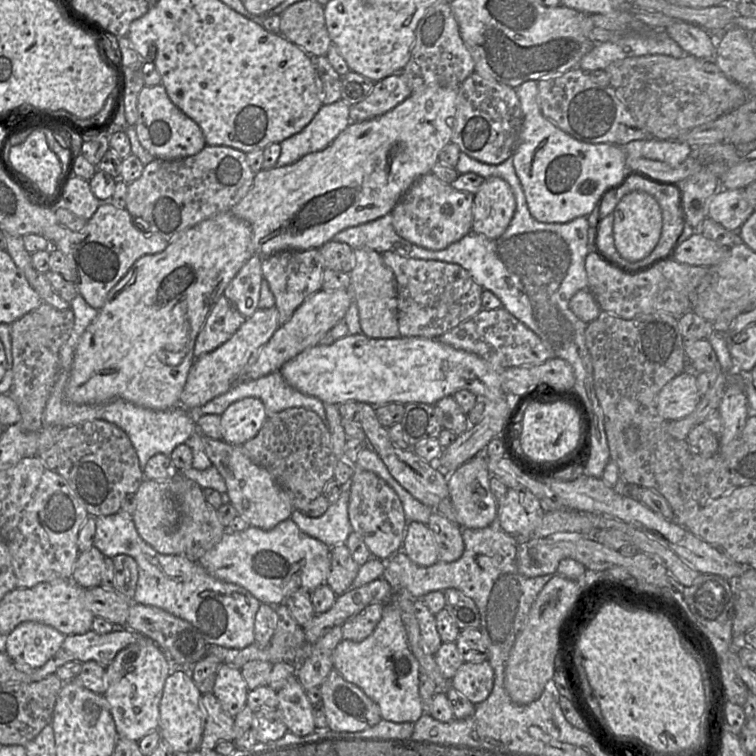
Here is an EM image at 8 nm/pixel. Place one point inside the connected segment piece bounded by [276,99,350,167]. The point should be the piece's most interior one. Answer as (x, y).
(331, 119)

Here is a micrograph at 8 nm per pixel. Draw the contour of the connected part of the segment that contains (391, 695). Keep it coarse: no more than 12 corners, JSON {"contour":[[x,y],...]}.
{"contour":[[394,602],[361,642],[331,659],[379,706],[382,719],[426,712],[420,663]]}

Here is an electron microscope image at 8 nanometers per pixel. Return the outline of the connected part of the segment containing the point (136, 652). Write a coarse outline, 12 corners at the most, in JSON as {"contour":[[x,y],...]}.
{"contour":[[144,636],[105,667],[119,738],[157,731],[175,668]]}

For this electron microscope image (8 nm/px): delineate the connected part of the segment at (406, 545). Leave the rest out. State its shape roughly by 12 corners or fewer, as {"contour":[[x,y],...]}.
{"contour":[[409,522],[401,551],[420,566],[439,561],[434,535]]}

